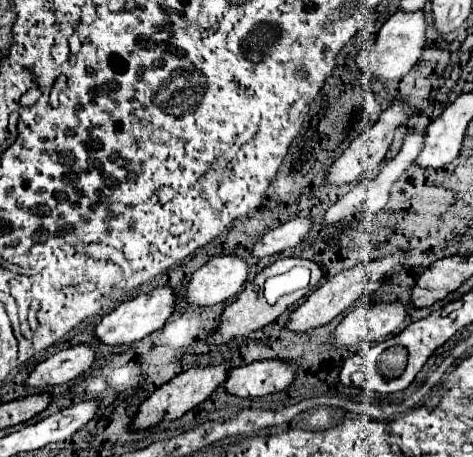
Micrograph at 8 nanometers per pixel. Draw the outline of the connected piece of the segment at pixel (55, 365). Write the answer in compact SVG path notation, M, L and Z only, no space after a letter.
M89 343L73 345L57 355L49 357L47 361L39 363L27 379L27 385L33 387L47 387L67 383L79 375L83 375L95 361L95 351Z

